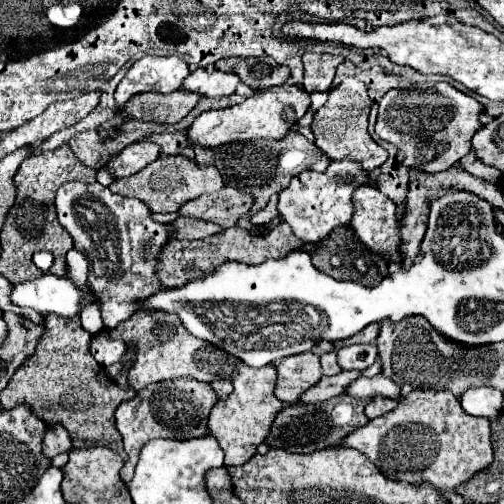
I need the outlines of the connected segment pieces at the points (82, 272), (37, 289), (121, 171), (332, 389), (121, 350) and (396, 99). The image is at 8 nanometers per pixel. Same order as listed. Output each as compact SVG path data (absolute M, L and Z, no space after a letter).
M70 249L68 257L66 257L66 263L68 263L68 269L74 269L74 277L86 277L88 261L86 261L84 253L80 253L76 249Z
M44 271L40 277L36 279L28 279L28 281L22 281L18 285L12 287L12 293L10 293L10 301L22 309L32 309L40 315L58 315L58 317L64 317L64 319L74 319L74 317L80 317L82 311L90 305L96 305L100 307L100 297L92 291L90 285L86 285L84 289L78 287L70 273L66 271L66 275L58 277L58 275L52 275L50 271Z
M132 143L126 149L122 149L120 153L116 153L114 157L108 159L108 163L104 165L104 169L110 169L110 173L114 177L128 177L138 173L138 169L142 169L144 165L148 165L150 161L158 159L160 147L154 143Z
M340 371L332 377L322 377L316 385L306 389L294 405L318 405L344 393L344 389L358 377L358 371Z
M105 330L92 335L90 340L90 353L100 365L112 365L122 361L126 353L126 345L118 339L110 339Z
M448 83L430 89L390 89L380 99L376 135L404 153L404 167L438 173L450 169L472 149L470 139L480 129L480 113L482 105L476 99Z

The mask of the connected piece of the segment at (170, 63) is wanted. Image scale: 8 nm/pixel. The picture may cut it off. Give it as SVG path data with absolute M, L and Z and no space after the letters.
M144 55L128 69L124 79L116 87L116 105L122 105L136 93L142 91L160 91L170 93L182 87L184 77L188 75L188 65L182 57L152 57Z

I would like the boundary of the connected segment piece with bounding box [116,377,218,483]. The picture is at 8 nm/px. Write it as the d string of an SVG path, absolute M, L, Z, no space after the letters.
M174 379L174 381L160 381L152 383L146 389L138 391L136 397L124 401L116 409L116 429L122 435L124 451L128 453L128 463L124 463L120 477L124 483L128 483L134 475L134 467L138 461L138 453L146 441L154 437L166 437L166 439L190 439L196 435L202 435L208 425L210 409L216 405L218 397L214 397L214 391L210 389L210 383L200 383L196 379Z

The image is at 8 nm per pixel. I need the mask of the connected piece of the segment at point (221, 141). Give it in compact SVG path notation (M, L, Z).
M286 81L280 87L256 91L252 97L248 97L246 101L238 105L232 105L220 111L202 113L186 131L186 139L192 145L200 145L208 149L216 149L228 143L252 141L252 139L276 139L278 141L286 135L286 131L290 131L294 123L302 119L308 107L310 107L308 93L300 85L292 85L292 81Z

